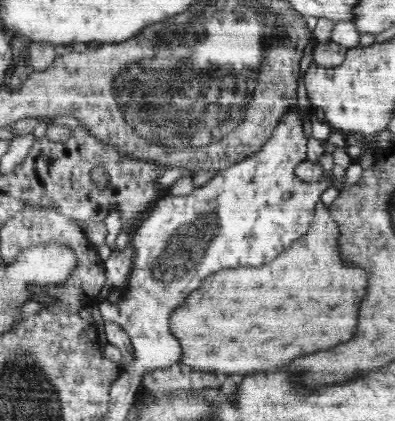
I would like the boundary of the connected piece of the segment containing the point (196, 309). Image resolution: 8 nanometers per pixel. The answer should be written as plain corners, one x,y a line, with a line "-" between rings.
318,200
307,234
296,239
274,260
260,268
224,270
208,278
208,282
170,318
172,332
184,350
182,362
194,370
222,374
268,372
280,368
280,364
318,352
320,348
332,348
350,340
352,332
356,332
356,308
360,308
360,296
364,296
364,276
360,276
360,272
348,272
348,268
336,264
335,241
338,235
337,224
333,222
328,207

